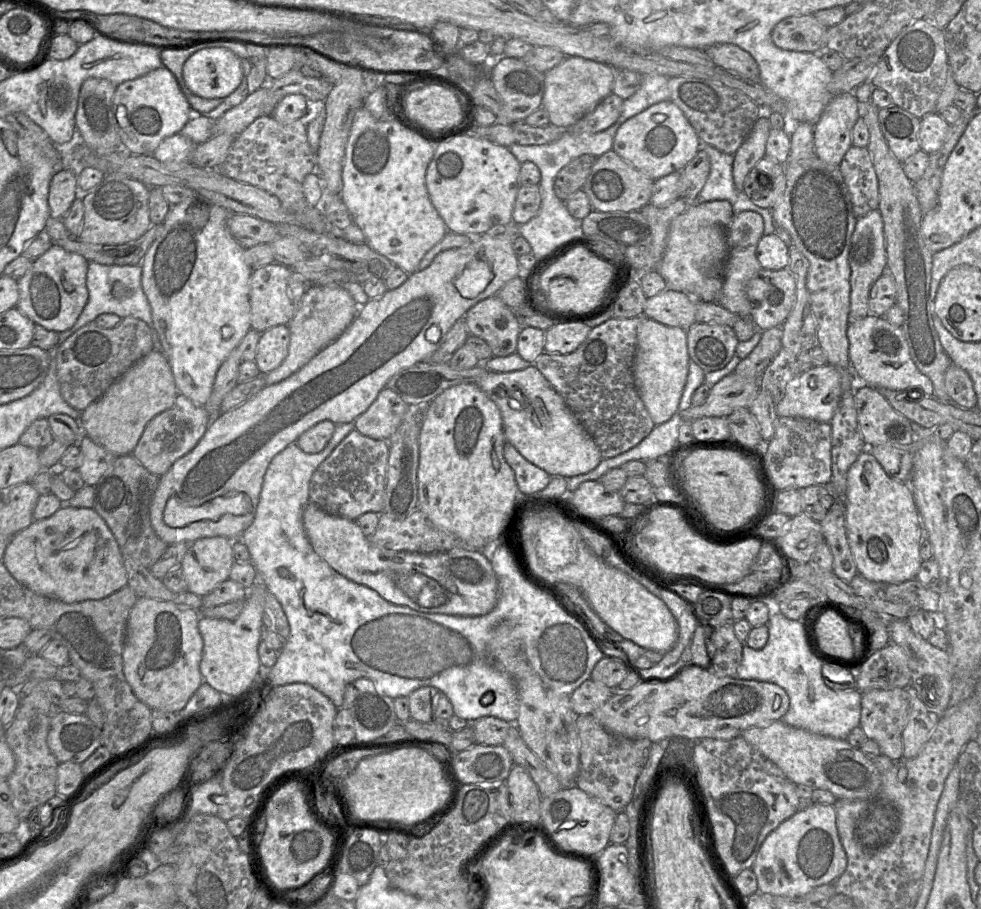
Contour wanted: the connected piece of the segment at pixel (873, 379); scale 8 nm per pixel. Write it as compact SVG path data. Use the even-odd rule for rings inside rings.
M869 314L849 323L847 337L850 365L861 383L877 389L923 391L925 396L934 397L933 383L912 360L902 327L891 324L884 317Z

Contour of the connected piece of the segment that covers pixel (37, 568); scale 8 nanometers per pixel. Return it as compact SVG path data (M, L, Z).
M63 504L52 516L34 520L11 537L2 562L19 583L34 593L67 604L100 600L127 586L120 547L93 508Z

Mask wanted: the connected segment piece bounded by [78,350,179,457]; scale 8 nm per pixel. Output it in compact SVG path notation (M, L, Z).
M152 350L120 376L105 393L81 412L78 419L86 436L116 457L132 454L147 424L170 409L179 395L166 356Z

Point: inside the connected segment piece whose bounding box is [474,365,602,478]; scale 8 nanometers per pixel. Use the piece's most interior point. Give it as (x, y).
(536, 420)

